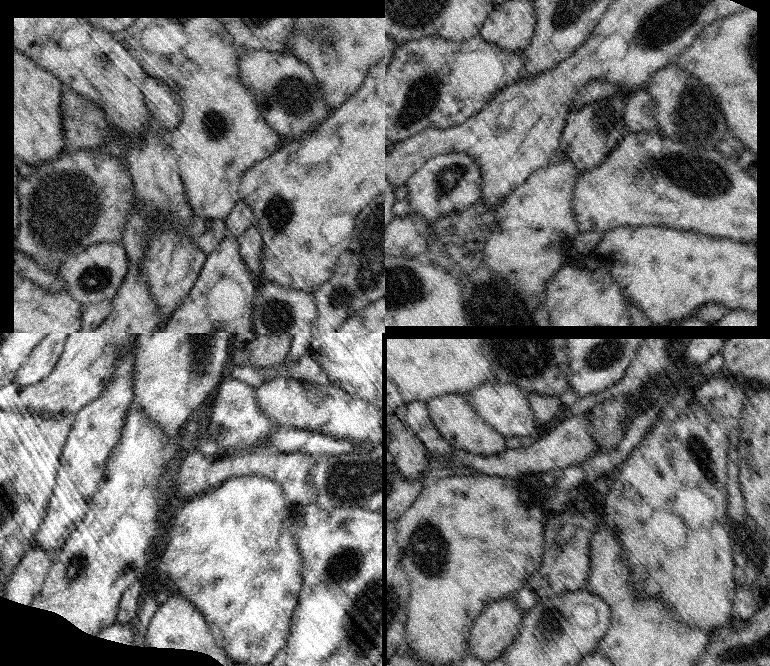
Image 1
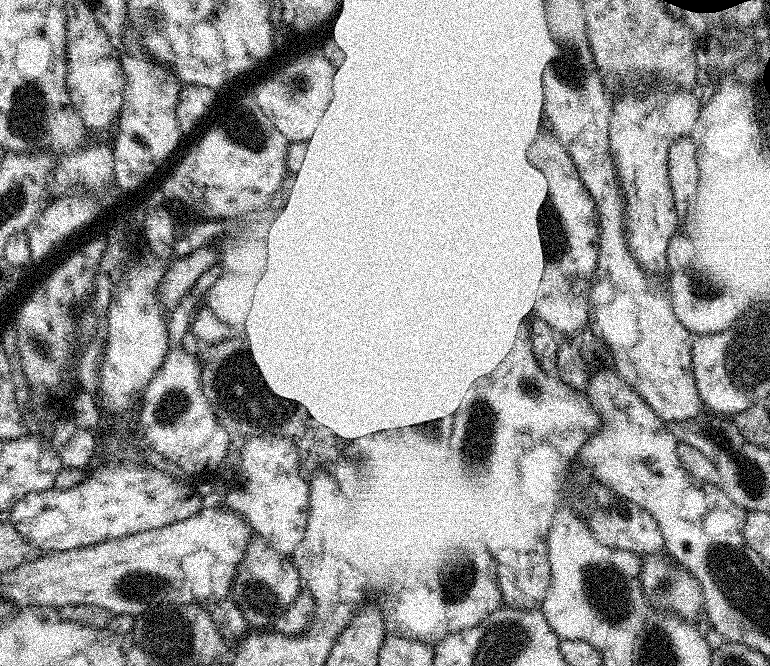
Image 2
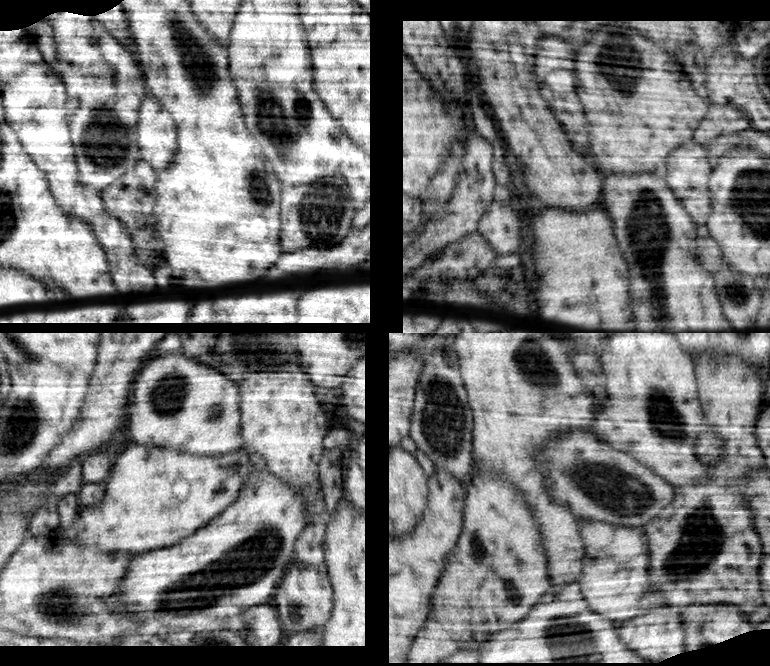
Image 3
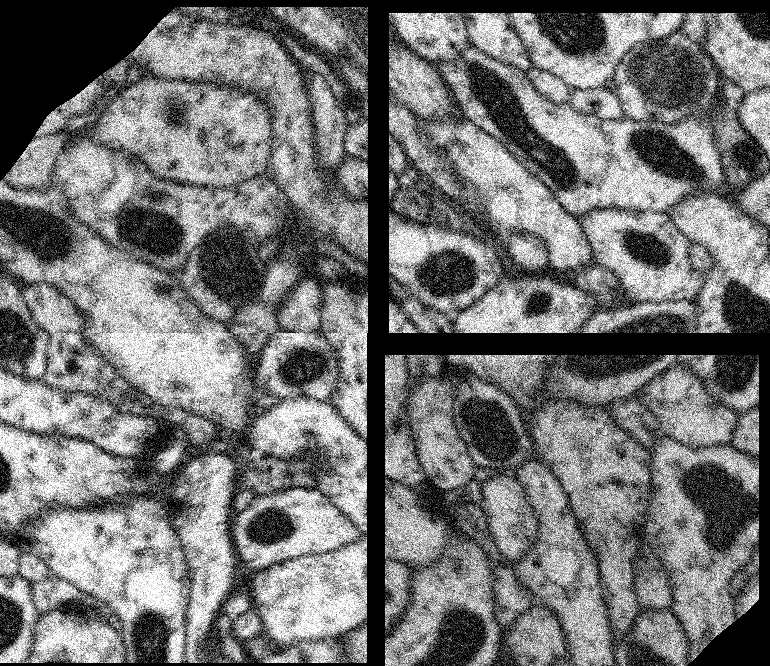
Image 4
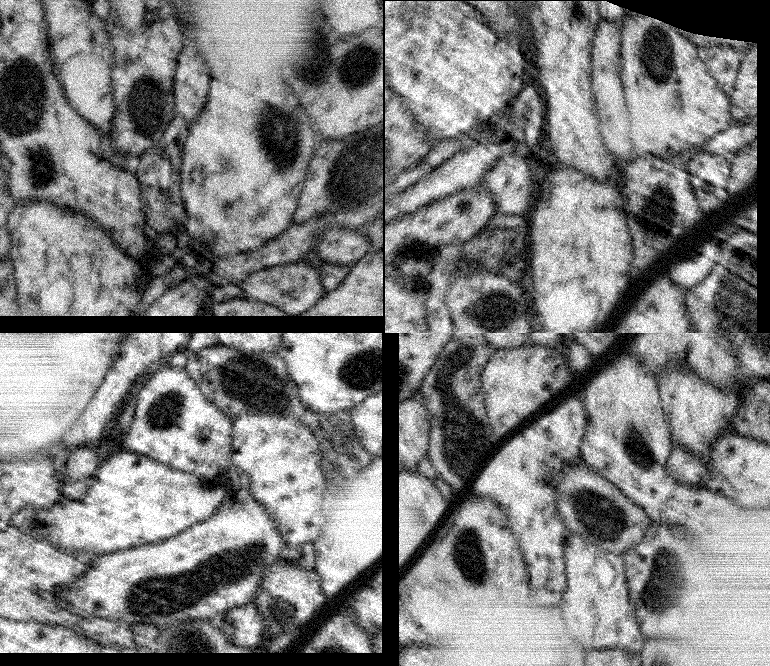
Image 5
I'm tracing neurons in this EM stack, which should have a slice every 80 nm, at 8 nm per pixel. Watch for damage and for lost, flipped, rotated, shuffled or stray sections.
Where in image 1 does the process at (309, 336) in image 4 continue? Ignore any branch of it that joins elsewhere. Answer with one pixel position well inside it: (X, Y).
(463, 428)

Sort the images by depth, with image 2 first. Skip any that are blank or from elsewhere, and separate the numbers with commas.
2, 1, 5, 3, 4

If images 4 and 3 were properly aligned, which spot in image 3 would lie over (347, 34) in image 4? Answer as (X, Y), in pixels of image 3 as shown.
(541, 127)

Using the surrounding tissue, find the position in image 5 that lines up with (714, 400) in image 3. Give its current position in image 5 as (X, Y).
(681, 428)

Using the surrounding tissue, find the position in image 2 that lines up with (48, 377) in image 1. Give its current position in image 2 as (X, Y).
(663, 150)

